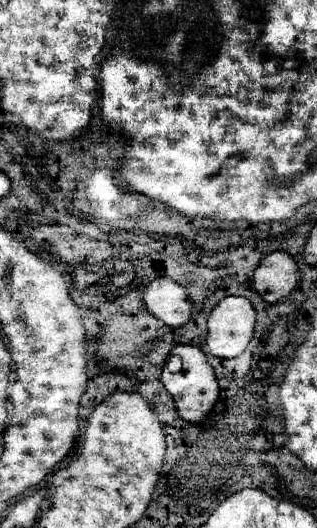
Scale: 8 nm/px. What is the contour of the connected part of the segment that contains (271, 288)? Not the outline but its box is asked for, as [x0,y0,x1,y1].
[253,251,301,303]

